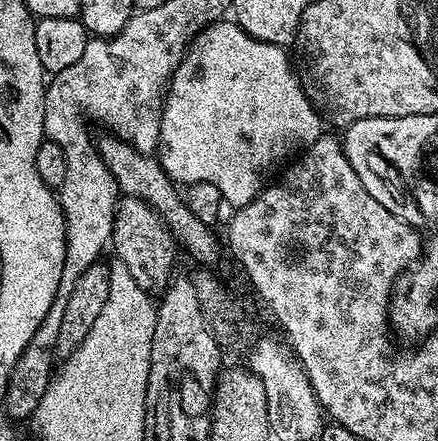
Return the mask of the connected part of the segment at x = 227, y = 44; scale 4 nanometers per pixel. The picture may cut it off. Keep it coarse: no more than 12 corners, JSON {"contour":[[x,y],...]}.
{"contour":[[195,34],[156,158],[237,209],[322,138],[285,46]]}

